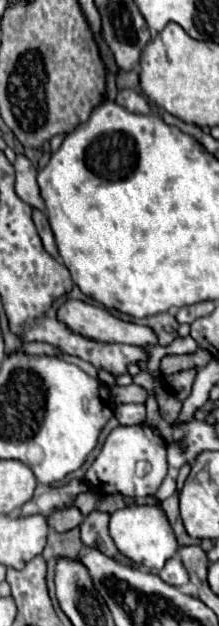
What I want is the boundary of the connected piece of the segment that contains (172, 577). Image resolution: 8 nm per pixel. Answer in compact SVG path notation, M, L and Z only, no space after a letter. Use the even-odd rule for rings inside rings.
M173 556L171 560L167 560L165 568L159 572L159 578L171 586L185 586L189 582L187 570L183 568L179 556Z

